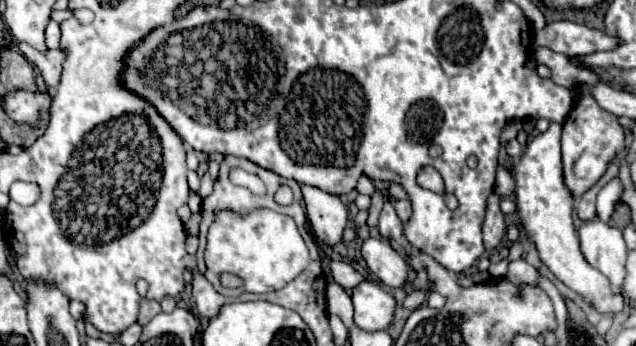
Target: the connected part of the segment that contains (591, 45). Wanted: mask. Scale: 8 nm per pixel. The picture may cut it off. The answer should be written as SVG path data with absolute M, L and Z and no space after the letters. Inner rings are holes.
M556 21L534 33L532 49L536 51L540 47L548 47L568 57L580 57L592 51L614 49L616 43L618 41L614 37L608 37L604 31L588 29L586 25L578 25L572 21Z

